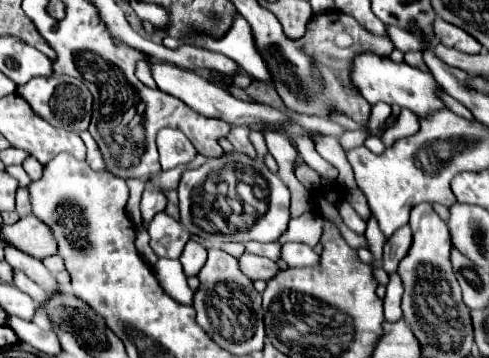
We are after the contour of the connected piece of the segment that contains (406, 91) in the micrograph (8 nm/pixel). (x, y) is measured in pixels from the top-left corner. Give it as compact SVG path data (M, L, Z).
M363 53L363 55L355 57L351 79L353 79L355 87L359 89L359 93L371 105L375 105L379 101L385 101L389 105L407 107L413 113L417 113L419 117L425 117L427 113L445 107L435 93L439 85L433 79L431 73L423 73L423 71L419 71L419 69L407 65L407 63L393 63L389 57L379 57L379 55L373 55L373 53Z

